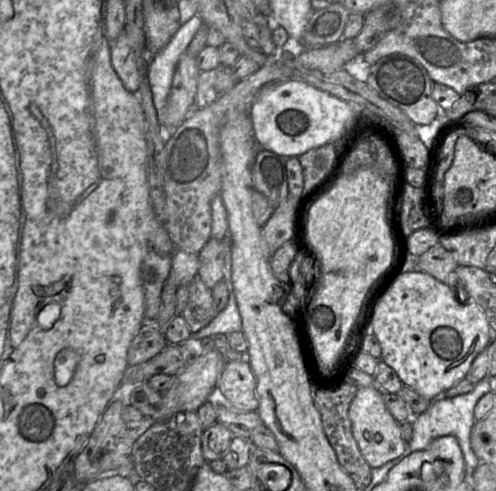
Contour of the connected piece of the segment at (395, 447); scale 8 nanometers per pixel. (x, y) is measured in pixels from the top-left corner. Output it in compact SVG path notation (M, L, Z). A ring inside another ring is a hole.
M378 386L358 388L349 407L349 419L353 437L371 468L377 468L401 457L406 450L399 423L390 414Z

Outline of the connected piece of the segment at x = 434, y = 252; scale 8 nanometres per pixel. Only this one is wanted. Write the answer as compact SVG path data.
M440 243L417 257L416 271L425 272L446 285L457 288L456 269L458 263L453 254Z

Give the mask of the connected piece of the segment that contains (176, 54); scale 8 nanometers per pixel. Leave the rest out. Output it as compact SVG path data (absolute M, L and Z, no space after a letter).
M199 15L193 16L178 29L149 65L148 80L161 127L165 123L165 107L180 56L187 51L189 44L202 25L204 23Z

